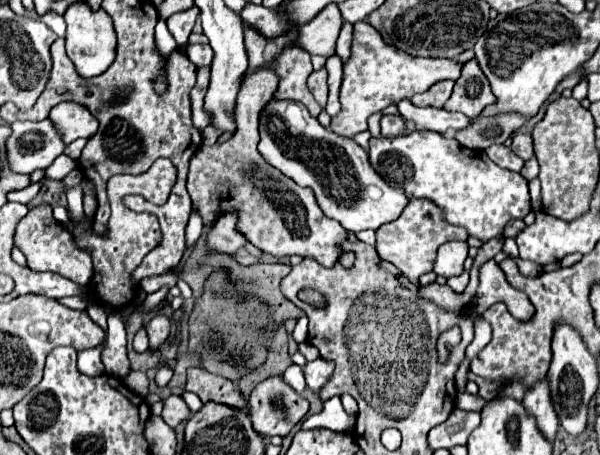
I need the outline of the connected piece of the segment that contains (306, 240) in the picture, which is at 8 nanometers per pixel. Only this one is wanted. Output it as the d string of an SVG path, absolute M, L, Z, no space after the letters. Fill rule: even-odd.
M244 26L244 38L250 66L248 76L242 82L236 98L236 134L222 144L202 146L192 156L188 172L188 192L192 196L192 210L202 216L206 228L210 228L222 214L236 212L236 230L262 252L272 256L308 256L330 268L338 258L336 244L346 240L346 230L338 222L324 218L320 206L316 206L312 190L300 188L296 186L296 182L290 182L288 176L280 174L274 166L264 162L264 158L256 150L260 112L276 92L276 74L262 66L278 58L278 54L284 50L284 42L288 42L288 38L296 38L296 30L288 36L266 40L252 28ZM248 164L252 166L250 176L242 176Z

